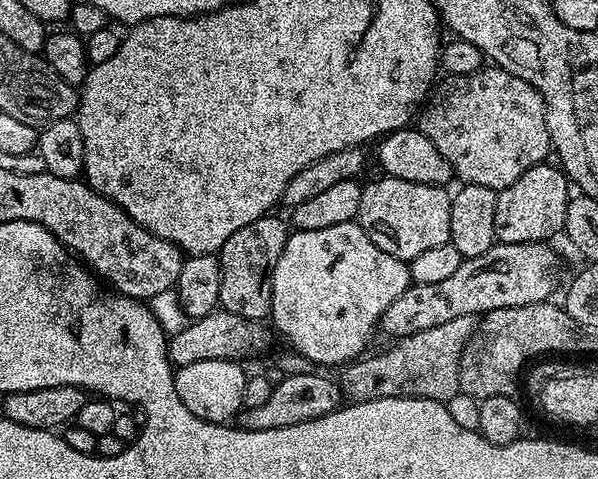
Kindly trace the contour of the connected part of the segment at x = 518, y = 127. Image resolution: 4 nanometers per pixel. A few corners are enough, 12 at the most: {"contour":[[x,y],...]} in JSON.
{"contour":[[448,76],[418,128],[461,183],[499,192],[552,141],[540,91]]}

